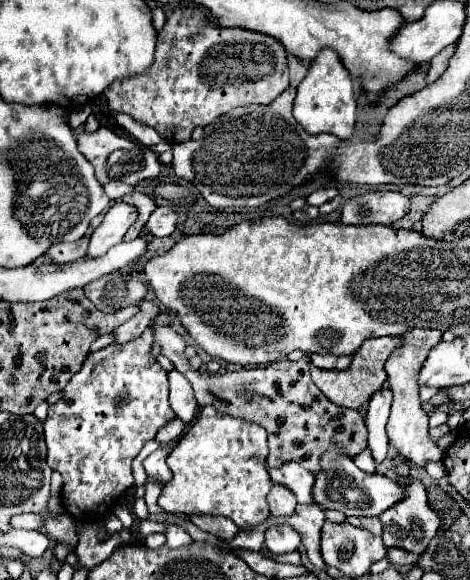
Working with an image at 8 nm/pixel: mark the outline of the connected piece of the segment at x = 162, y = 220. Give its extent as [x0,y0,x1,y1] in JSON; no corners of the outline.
[146,207,176,237]

